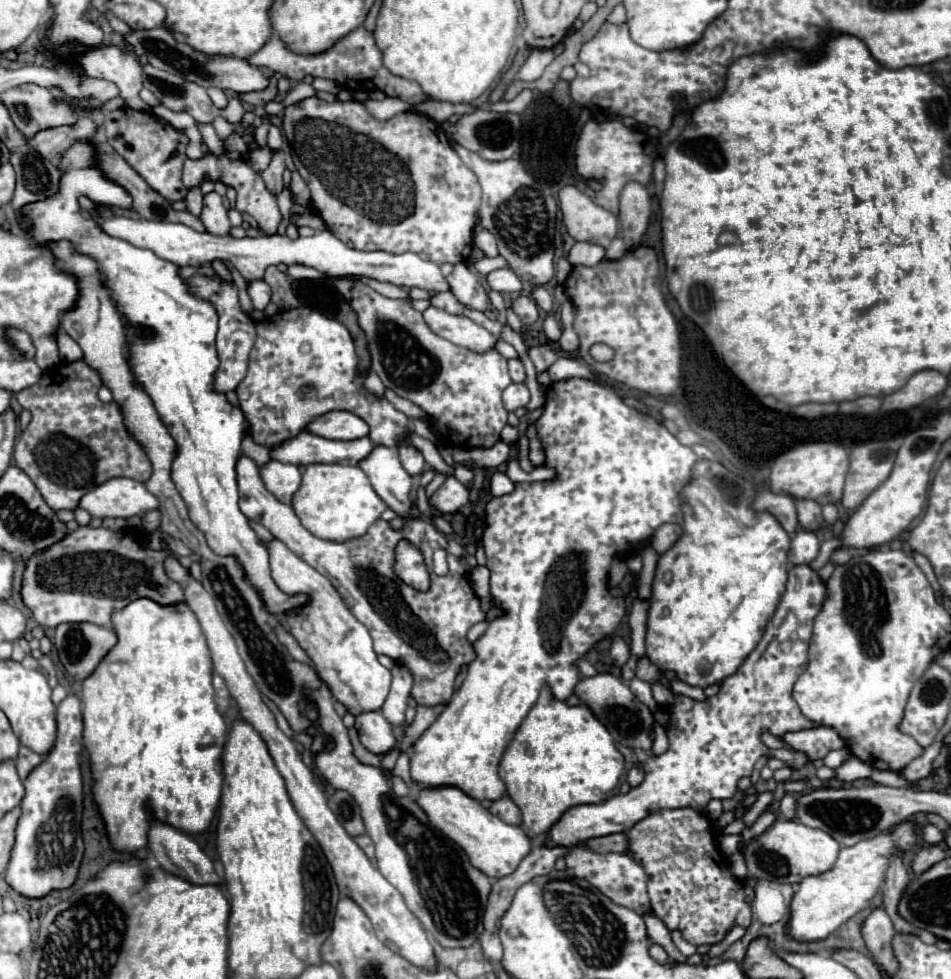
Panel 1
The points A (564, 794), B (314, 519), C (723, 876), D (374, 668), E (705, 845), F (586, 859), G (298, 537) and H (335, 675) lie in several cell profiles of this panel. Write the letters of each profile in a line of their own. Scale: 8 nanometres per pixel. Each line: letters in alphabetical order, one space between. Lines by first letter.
A
B
C E
D H
F
G

